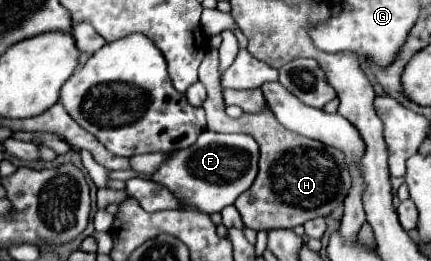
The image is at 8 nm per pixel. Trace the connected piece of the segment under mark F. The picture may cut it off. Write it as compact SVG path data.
M205 130L193 146L171 152L151 178L165 186L181 204L193 206L203 214L213 214L233 204L253 184L257 160L259 146L249 134L219 134Z

